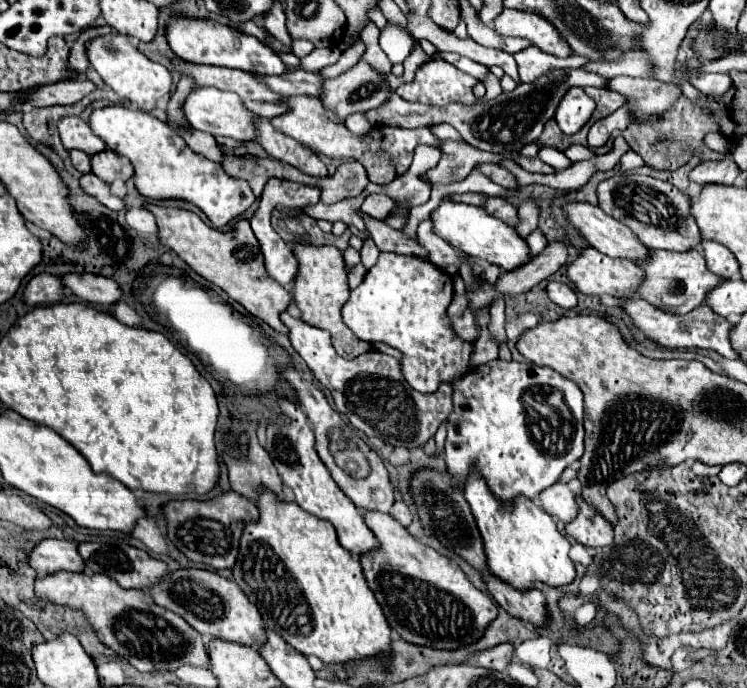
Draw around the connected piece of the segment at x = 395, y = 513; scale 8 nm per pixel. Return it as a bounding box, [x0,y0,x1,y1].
[391,499,411,527]

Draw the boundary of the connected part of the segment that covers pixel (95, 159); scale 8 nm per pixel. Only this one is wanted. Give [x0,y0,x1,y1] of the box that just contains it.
[91,149,133,183]

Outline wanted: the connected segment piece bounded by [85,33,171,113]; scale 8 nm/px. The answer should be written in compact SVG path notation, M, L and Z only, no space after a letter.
M101 35L93 37L87 43L85 55L89 59L89 65L101 75L107 87L111 87L121 99L129 99L131 103L137 103L141 111L153 111L157 107L157 101L171 91L171 73L165 65L155 63L147 59L141 51L137 51L125 35Z

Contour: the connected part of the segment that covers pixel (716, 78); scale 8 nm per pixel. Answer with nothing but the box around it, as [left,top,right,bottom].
[691,75,731,95]

